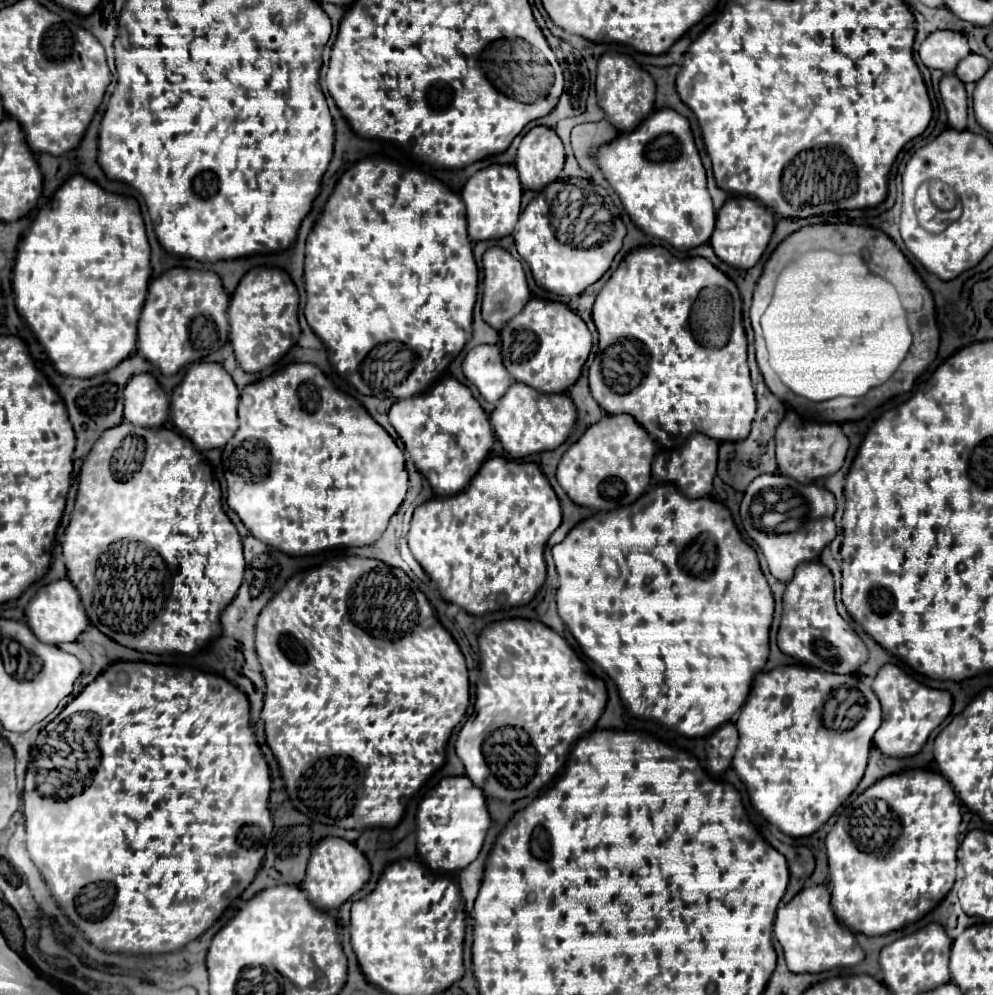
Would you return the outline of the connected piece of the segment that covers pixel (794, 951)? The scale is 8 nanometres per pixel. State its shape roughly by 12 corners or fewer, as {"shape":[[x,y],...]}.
{"shape":[[826,885],[780,907],[774,935],[792,973],[864,959]]}

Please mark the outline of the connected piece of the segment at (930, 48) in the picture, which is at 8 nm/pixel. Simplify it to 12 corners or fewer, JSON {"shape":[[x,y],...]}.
{"shape":[[934,31],[918,51],[928,69],[954,73],[968,53],[958,31]]}

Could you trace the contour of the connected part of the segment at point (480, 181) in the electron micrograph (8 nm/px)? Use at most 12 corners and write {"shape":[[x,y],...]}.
{"shape":[[514,165],[476,171],[462,189],[472,241],[502,239],[520,215]]}

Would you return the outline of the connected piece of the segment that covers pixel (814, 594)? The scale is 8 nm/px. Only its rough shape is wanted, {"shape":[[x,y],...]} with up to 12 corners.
{"shape":[[800,563],[784,591],[782,653],[856,673],[868,649],[836,611],[834,579]]}

